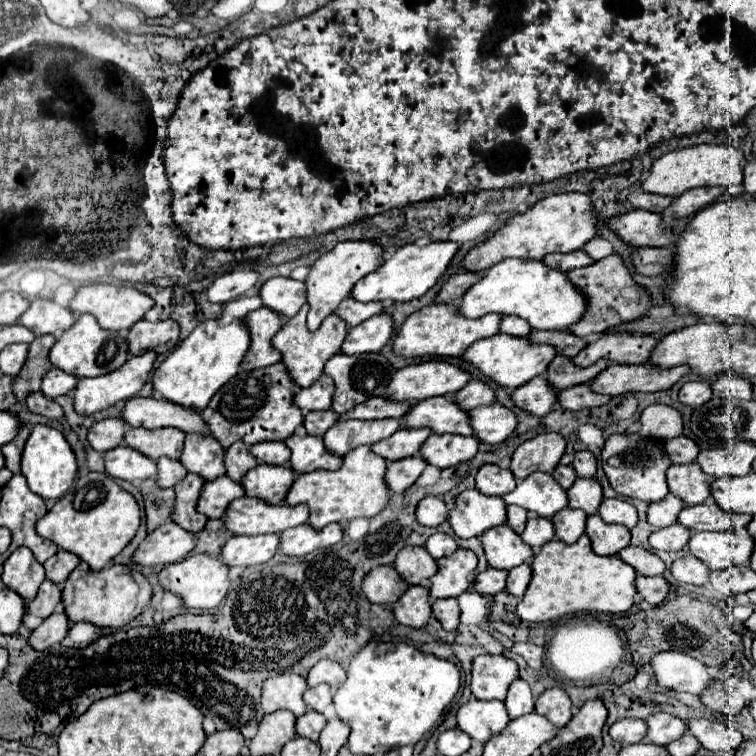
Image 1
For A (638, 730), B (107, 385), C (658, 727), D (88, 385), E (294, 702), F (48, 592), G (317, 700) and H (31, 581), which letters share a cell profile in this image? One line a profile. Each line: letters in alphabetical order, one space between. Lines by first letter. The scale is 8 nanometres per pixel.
A
B D
C
E
F
G
H

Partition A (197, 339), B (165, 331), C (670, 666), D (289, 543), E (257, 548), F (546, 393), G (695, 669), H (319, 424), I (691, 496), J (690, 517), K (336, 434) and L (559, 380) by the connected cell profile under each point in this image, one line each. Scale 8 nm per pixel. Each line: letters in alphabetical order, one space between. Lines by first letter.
A
B
C G
D
E
F
H
I
J
K
L

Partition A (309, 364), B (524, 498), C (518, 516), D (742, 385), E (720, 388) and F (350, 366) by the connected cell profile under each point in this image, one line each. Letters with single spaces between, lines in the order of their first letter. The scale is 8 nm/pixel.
A
B
C
D E
F

